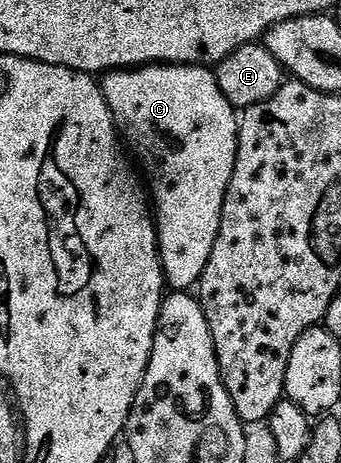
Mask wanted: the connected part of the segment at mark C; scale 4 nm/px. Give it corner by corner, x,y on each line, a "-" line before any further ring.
155,64
123,68
101,79
102,95
114,117
125,145
134,149
141,173
150,181
148,194
158,228
158,254
162,257
162,272
169,289
190,292
202,280
204,268
212,256
224,208
224,196
236,168
239,115
236,107
220,92
213,69
205,66
175,66

